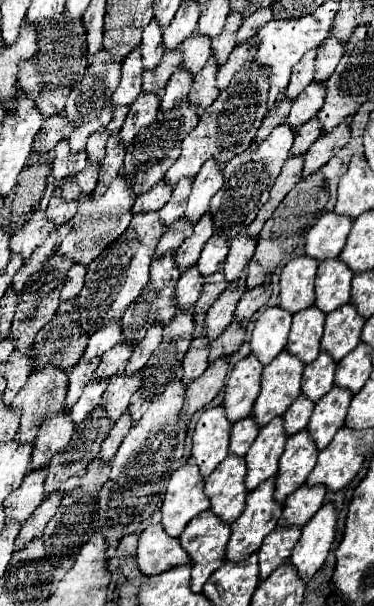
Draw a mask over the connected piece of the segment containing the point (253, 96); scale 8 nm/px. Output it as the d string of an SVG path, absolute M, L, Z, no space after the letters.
M250 62L238 74L234 74L230 86L222 90L220 96L214 100L214 104L202 112L196 128L190 130L188 136L184 138L182 156L166 172L166 182L176 184L184 176L192 178L210 158L216 158L218 164L224 166L236 154L242 154L252 144L262 124L262 118L268 112L266 108L268 90L270 90L270 70L266 66L260 66L258 62Z

